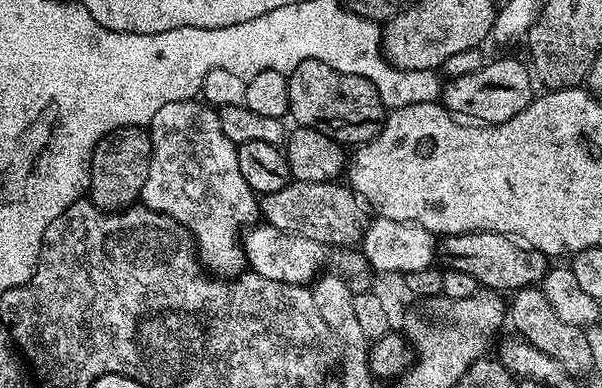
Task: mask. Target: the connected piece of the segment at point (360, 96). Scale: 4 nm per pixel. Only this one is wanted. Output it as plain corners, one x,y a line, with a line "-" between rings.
307,58
288,75
288,114
296,126
309,126
341,144
363,144
384,130
386,108
370,80
347,74
329,62

